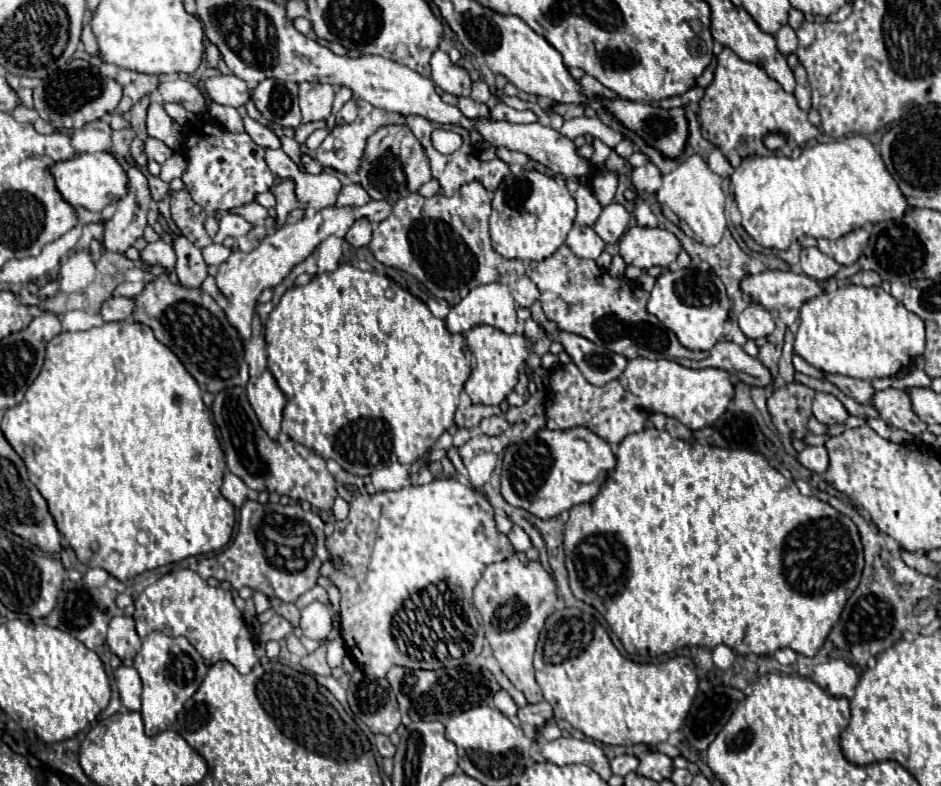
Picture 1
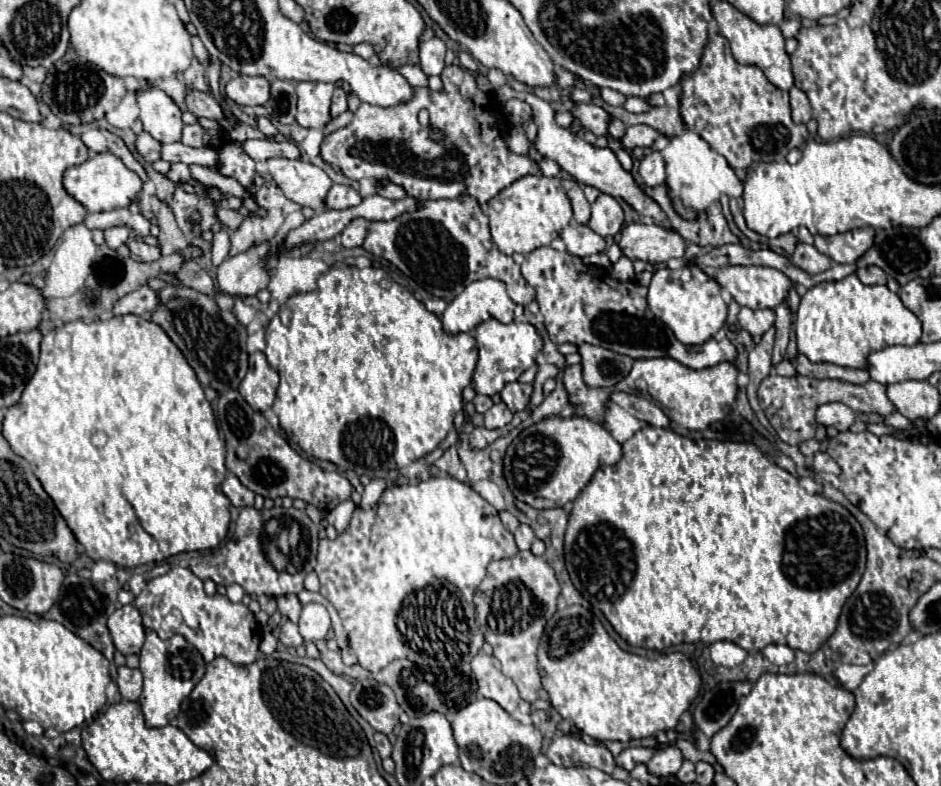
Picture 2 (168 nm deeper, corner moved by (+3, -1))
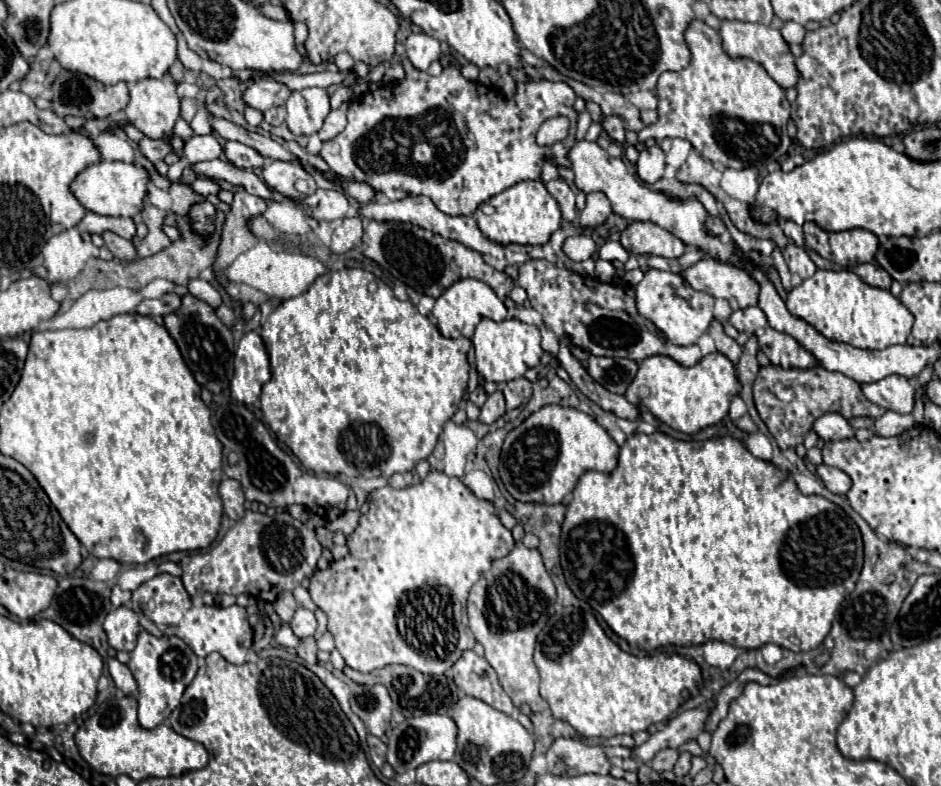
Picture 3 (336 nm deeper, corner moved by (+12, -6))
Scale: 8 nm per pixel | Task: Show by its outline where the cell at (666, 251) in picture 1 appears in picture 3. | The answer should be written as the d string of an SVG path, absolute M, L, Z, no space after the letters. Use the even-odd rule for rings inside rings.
M636 221L620 233L620 245L630 255L658 255L676 259L684 253L684 243L654 223Z

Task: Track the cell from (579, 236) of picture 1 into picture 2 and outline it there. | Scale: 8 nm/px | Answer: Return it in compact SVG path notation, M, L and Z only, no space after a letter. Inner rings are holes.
M569 224L561 232L561 238L567 246L567 252L579 258L605 250L605 238L595 234L587 224Z

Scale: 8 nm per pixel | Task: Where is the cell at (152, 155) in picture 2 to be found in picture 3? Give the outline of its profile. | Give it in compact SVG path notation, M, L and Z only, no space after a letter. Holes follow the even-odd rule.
M144 137L144 139L138 143L138 149L140 149L140 153L142 153L148 161L152 161L152 163L156 163L156 161L164 159L168 153L172 153L172 147L170 147L164 139L154 141L154 139L148 139L148 137Z

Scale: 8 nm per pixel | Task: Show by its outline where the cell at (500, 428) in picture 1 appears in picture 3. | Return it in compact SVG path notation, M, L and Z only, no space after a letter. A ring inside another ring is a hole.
M494 391L492 395L488 395L484 407L480 409L480 423L486 423L486 425L494 425L502 415L506 413L504 409L504 397L500 391Z

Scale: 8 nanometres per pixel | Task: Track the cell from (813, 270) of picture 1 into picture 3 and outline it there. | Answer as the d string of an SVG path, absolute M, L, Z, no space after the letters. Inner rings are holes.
M788 243L788 245L786 245L786 249L784 249L784 259L786 259L790 271L796 273L796 275L800 275L802 279L808 279L808 277L812 277L812 273L816 273L816 265L814 265L814 261L808 257L806 249L796 247L794 243Z

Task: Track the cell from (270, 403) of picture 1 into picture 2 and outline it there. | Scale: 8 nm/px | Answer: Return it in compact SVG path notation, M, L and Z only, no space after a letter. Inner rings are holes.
M255 352L249 356L249 372L239 384L241 396L247 400L251 408L257 408L259 412L265 412L271 408L275 400L279 384L279 374L267 364L267 358L263 352Z

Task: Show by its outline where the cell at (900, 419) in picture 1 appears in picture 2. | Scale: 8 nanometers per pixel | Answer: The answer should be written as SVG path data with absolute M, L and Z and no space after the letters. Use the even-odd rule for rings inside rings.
M771 374L759 384L757 396L759 396L761 408L765 410L769 424L775 428L779 438L793 446L801 444L805 440L811 440L815 436L815 410L821 404L843 402L853 412L877 412L883 416L895 412L893 404L889 404L889 398L885 396L885 386L877 384L875 380L867 380L865 384L851 384L851 382L829 380L829 378L817 380L817 378L809 378L809 376L801 376L801 374L791 376L791 378Z

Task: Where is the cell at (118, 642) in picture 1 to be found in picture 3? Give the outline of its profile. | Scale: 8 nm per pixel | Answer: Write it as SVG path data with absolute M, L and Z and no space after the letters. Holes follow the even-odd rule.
M118 607L108 613L104 621L104 631L108 635L108 645L116 651L132 651L136 647L136 637L140 633L138 615L128 607Z

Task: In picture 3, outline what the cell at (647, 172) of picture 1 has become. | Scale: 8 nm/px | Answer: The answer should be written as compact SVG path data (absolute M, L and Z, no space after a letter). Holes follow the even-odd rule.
M650 145L640 151L636 173L644 183L656 183L664 175L664 151L658 145Z

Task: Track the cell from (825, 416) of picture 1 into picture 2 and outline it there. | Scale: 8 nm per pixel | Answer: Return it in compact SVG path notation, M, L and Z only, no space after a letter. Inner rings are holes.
M841 402L823 404L817 410L817 422L823 426L833 426L837 430L849 430L849 426L855 422L855 414L849 406Z

